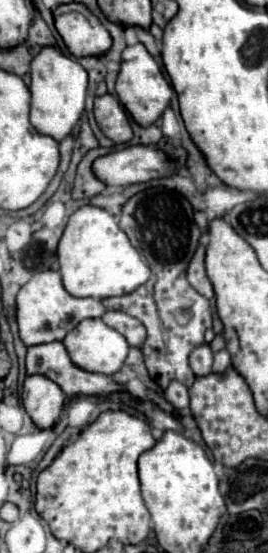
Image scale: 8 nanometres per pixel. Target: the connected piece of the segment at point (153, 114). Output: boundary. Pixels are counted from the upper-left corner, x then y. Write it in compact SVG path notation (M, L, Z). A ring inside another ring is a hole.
M137 43L123 51L123 61L121 61L121 71L117 75L115 91L117 91L117 97L123 103L123 107L129 111L129 115L141 127L153 125L163 115L163 111L169 107L169 101L173 97L173 89L171 89L169 81L163 77L161 67L149 55L149 51L143 47L143 43Z

